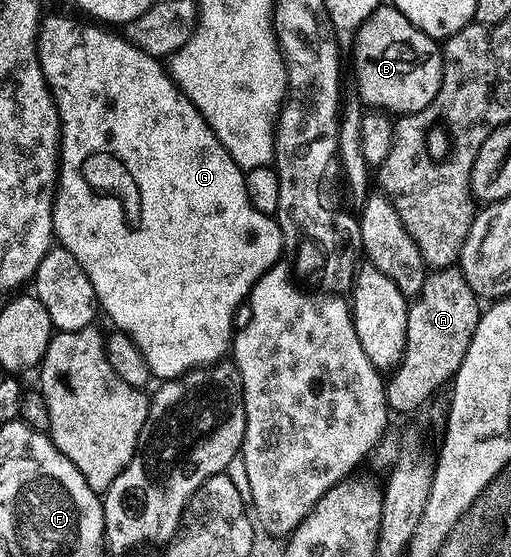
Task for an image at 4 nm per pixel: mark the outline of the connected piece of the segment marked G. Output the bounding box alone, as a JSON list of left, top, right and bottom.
[38,16,283,378]

